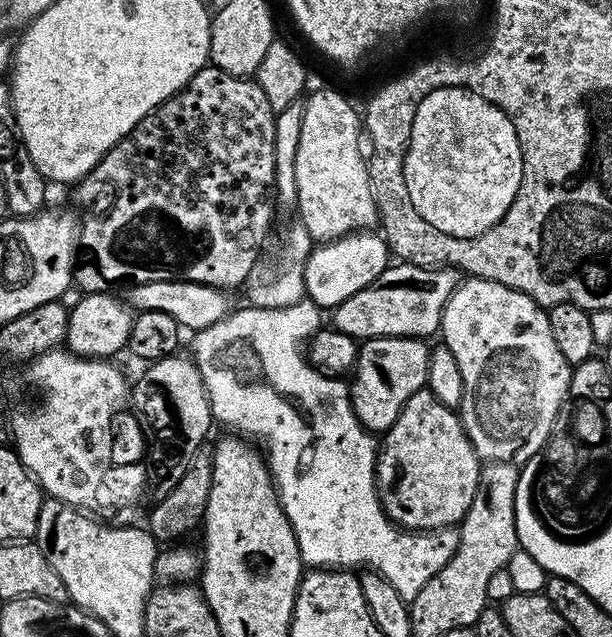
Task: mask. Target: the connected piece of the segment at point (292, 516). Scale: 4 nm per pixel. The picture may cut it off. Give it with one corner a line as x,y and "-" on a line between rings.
308,297
300,299
289,307
244,305
241,311
229,310
228,314
214,325
195,332
191,336
192,352
190,352
190,358
196,364
198,373
206,385
206,393
212,406
213,420
217,424
225,423
229,432
249,441
255,441
266,452
268,471
272,475
273,483
276,485
276,496
280,498
282,509
286,513
286,517
294,529
294,537
298,541
301,564
312,569
357,569
356,567
361,566
360,568
374,571
386,581
390,581
390,585
394,585
394,589
398,589
400,596
410,601
420,592
422,585
426,585
426,581
430,581
430,577
434,577
434,573
438,573
438,569
442,569
442,565
446,565
446,561
450,561
450,557
454,557
454,553
458,549
460,533
456,527
439,527
437,531
406,531
403,527
396,526
392,522
392,518
384,512
380,497
376,494
376,452
378,443
377,440
372,440
375,439
373,432
364,428
354,413
349,384
344,379
331,379
328,375
323,375
306,358
304,346
315,332
321,330
320,315
322,315
321,308
317,307
315,302

